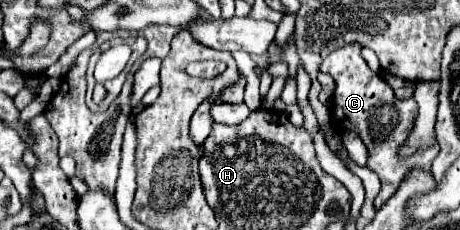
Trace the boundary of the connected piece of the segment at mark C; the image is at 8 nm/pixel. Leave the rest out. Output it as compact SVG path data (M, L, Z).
M348 44L330 52L322 64L320 72L326 72L334 78L336 88L330 102L330 112L340 132L356 132L368 148L368 168L374 170L382 180L382 190L374 200L374 208L380 210L382 204L396 192L404 174L404 158L398 156L400 146L406 144L410 136L418 110L416 100L398 100L394 98L392 88L368 68L366 60L360 54L360 44Z

